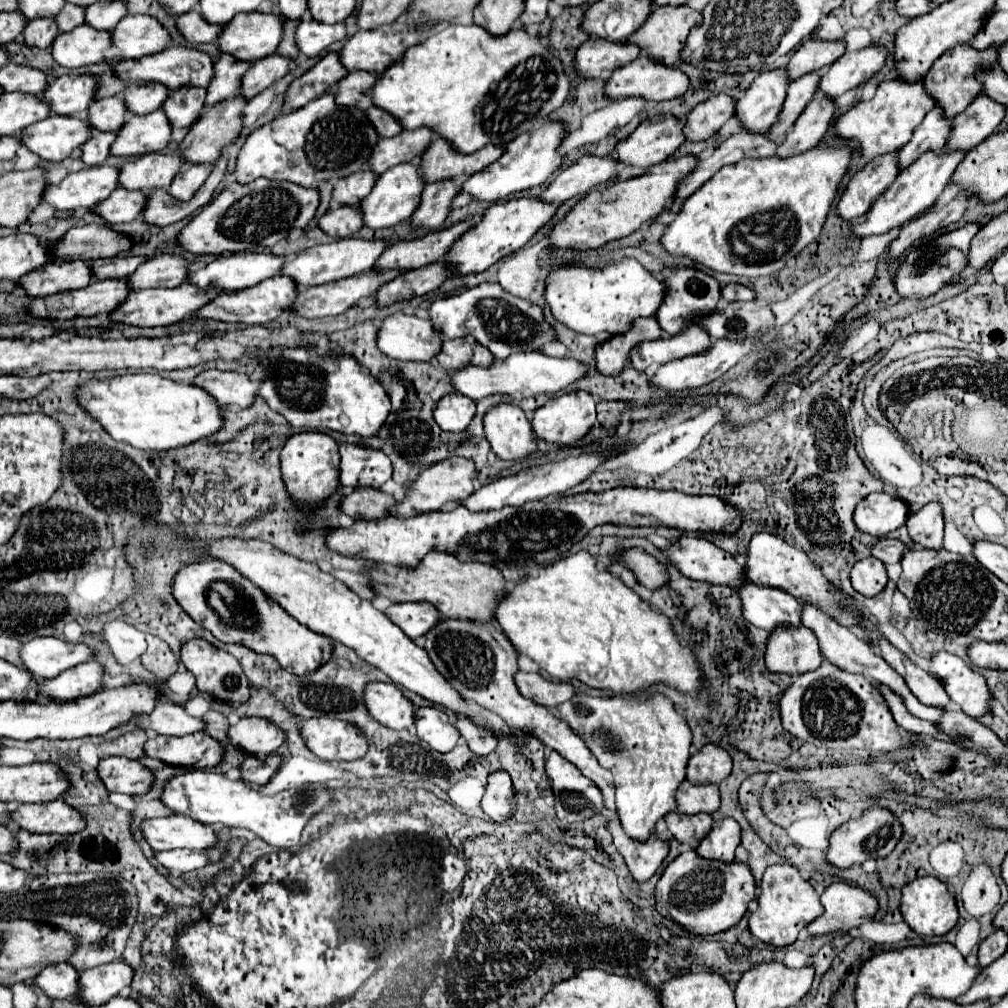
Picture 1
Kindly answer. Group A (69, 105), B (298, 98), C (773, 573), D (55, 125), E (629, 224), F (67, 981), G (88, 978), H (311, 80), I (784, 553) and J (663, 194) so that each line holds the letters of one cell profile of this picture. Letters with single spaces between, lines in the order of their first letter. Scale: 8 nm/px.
A
B H
C I
D
E J
F
G

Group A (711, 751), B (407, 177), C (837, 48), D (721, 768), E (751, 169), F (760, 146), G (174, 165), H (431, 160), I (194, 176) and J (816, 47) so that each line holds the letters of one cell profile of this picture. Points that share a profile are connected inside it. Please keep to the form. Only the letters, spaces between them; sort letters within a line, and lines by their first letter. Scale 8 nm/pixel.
A D
B
C J
E
F
G
H
I

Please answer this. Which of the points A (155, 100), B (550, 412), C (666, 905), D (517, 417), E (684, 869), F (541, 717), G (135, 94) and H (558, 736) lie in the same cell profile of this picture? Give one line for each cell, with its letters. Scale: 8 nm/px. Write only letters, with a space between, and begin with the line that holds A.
A G
B
C E
D
F H

